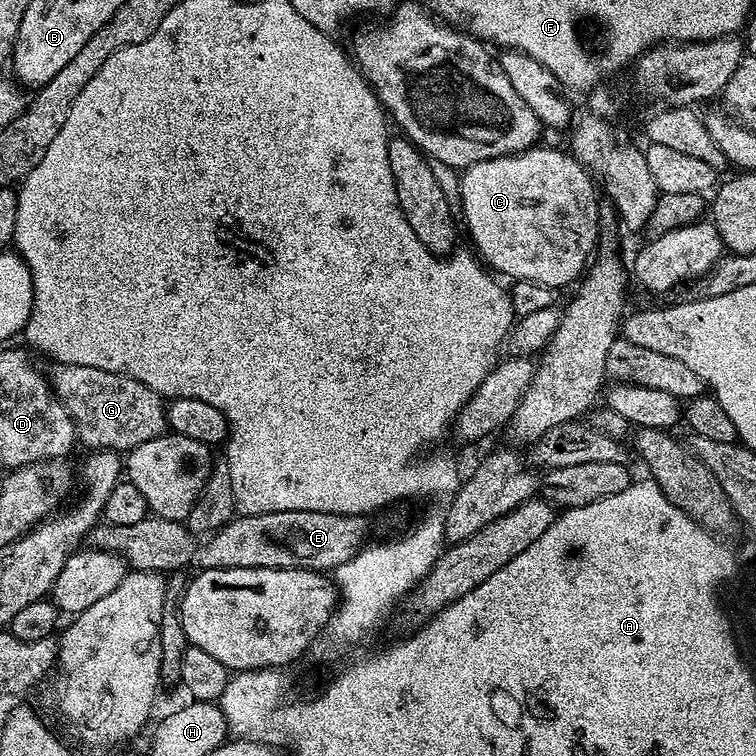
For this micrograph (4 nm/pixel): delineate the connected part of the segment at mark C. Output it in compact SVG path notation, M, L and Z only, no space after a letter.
M537 146L517 156L483 160L463 169L459 207L464 208L464 220L481 252L479 255L493 273L512 276L513 281L544 284L555 290L567 284L575 285L584 276L602 236L601 201L596 200L598 188L592 173L582 167L575 156L564 152Z

